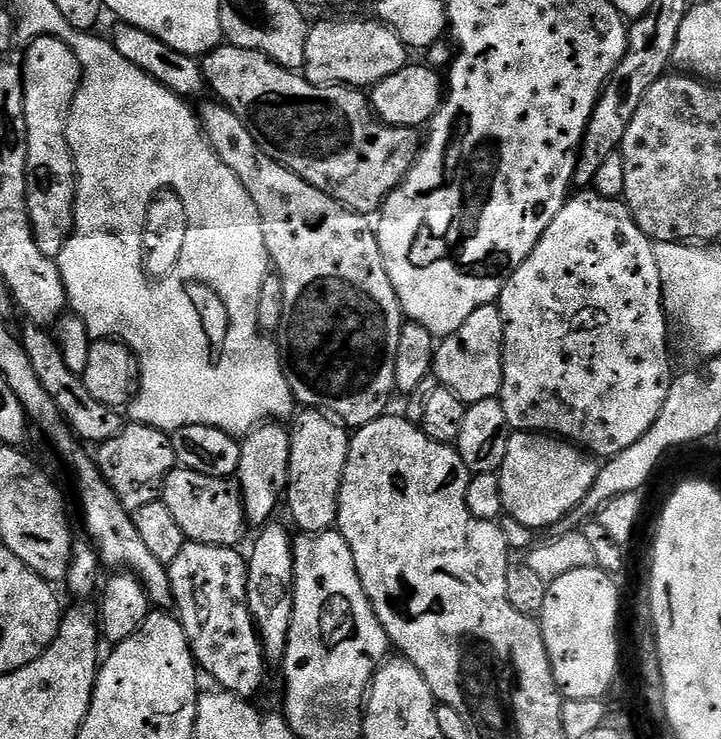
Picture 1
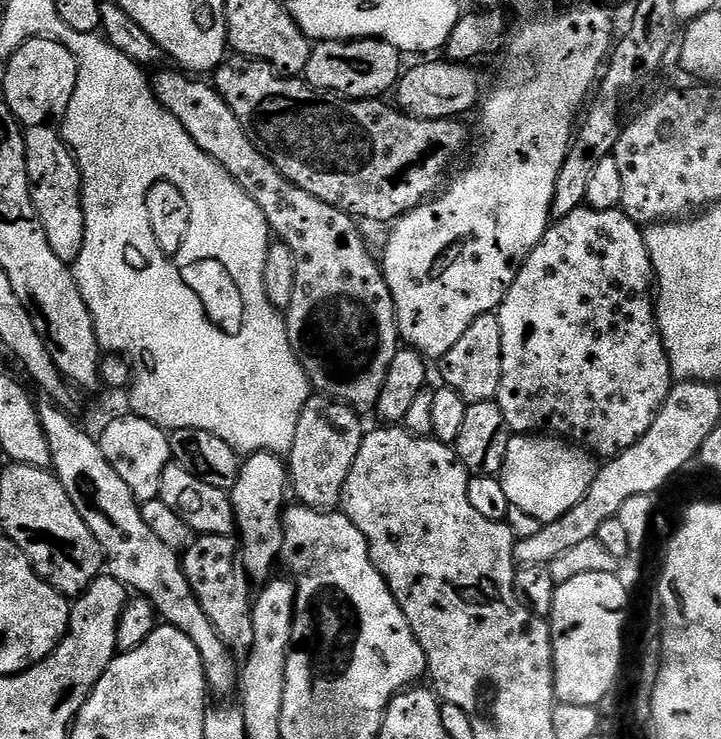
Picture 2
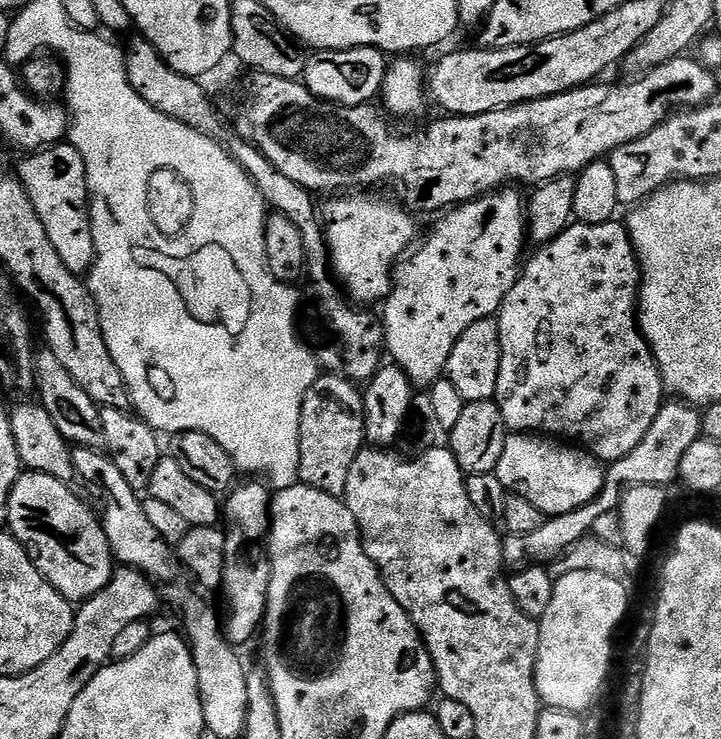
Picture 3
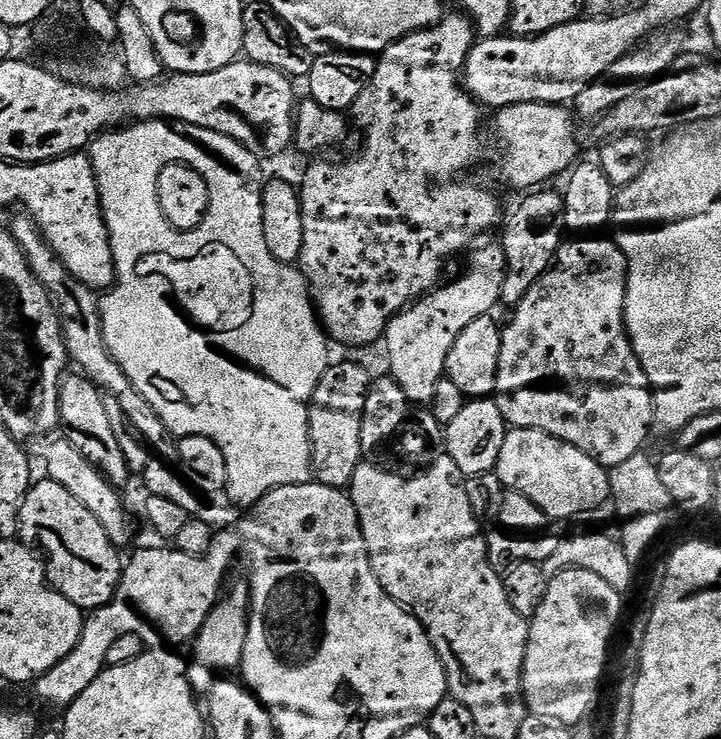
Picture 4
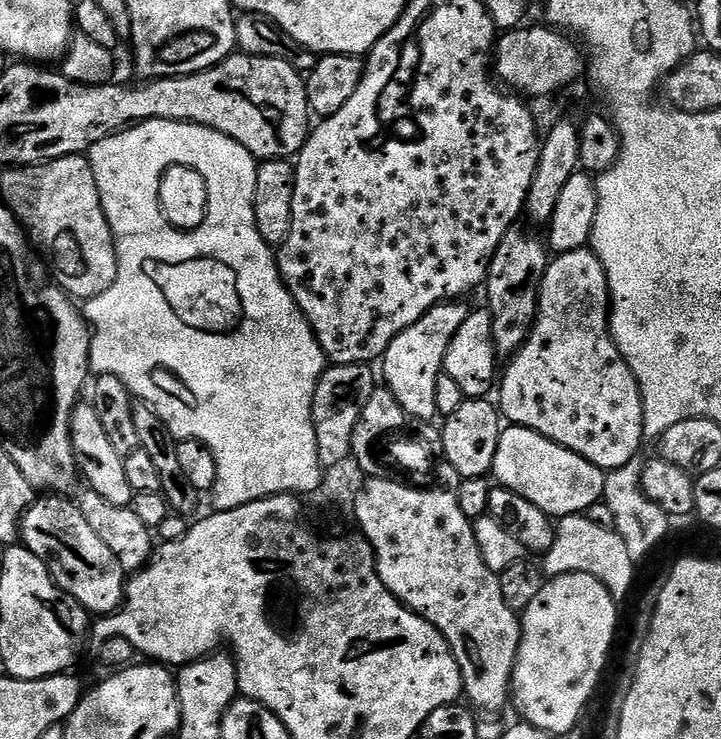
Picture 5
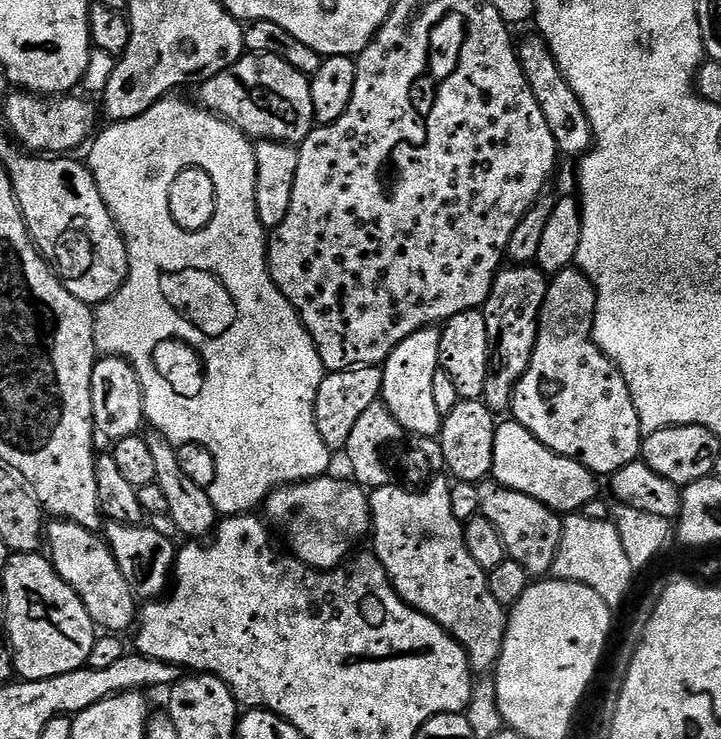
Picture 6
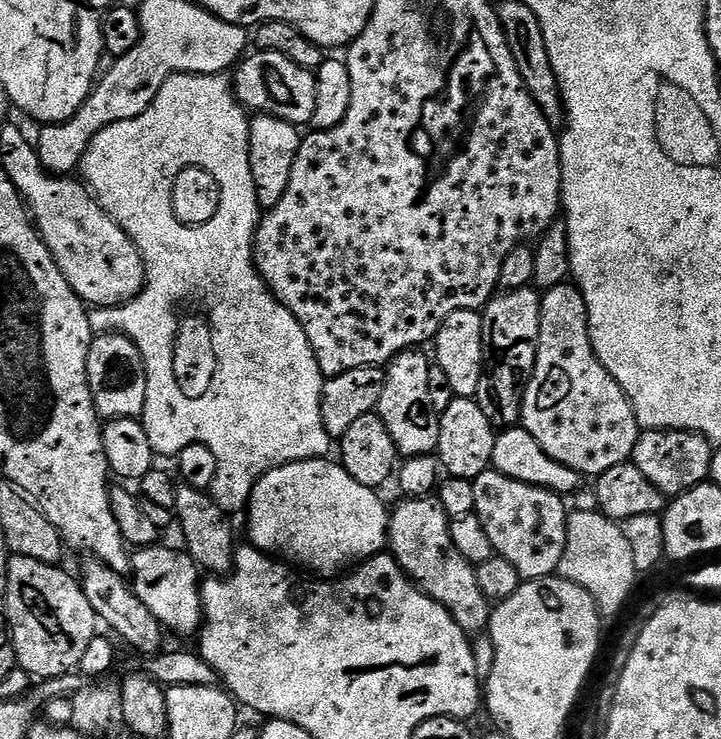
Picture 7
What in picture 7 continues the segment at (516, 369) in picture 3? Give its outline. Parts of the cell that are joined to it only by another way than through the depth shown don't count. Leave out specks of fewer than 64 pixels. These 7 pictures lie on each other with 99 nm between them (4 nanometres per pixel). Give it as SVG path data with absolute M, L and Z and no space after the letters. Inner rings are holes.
M565 282L547 289L541 295L542 326L540 327L540 345L536 355L534 374L530 378L528 388L524 392L524 414L522 427L535 438L538 446L554 458L554 462L562 462L562 466L570 466L570 470L579 472L581 477L595 478L601 476L610 466L627 464L632 459L632 451L642 431L636 423L636 415L618 382L602 366L590 338L588 329L588 311L586 298L582 298L580 289L575 283Z

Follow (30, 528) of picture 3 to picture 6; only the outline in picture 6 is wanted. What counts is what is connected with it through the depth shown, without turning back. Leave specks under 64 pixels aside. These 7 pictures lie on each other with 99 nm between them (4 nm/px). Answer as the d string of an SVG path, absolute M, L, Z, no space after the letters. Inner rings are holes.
M53 519L46 528L46 540L52 544L50 559L60 577L82 598L97 629L108 634L124 634L138 620L138 597L122 578L118 562L107 543L97 533L69 520Z

